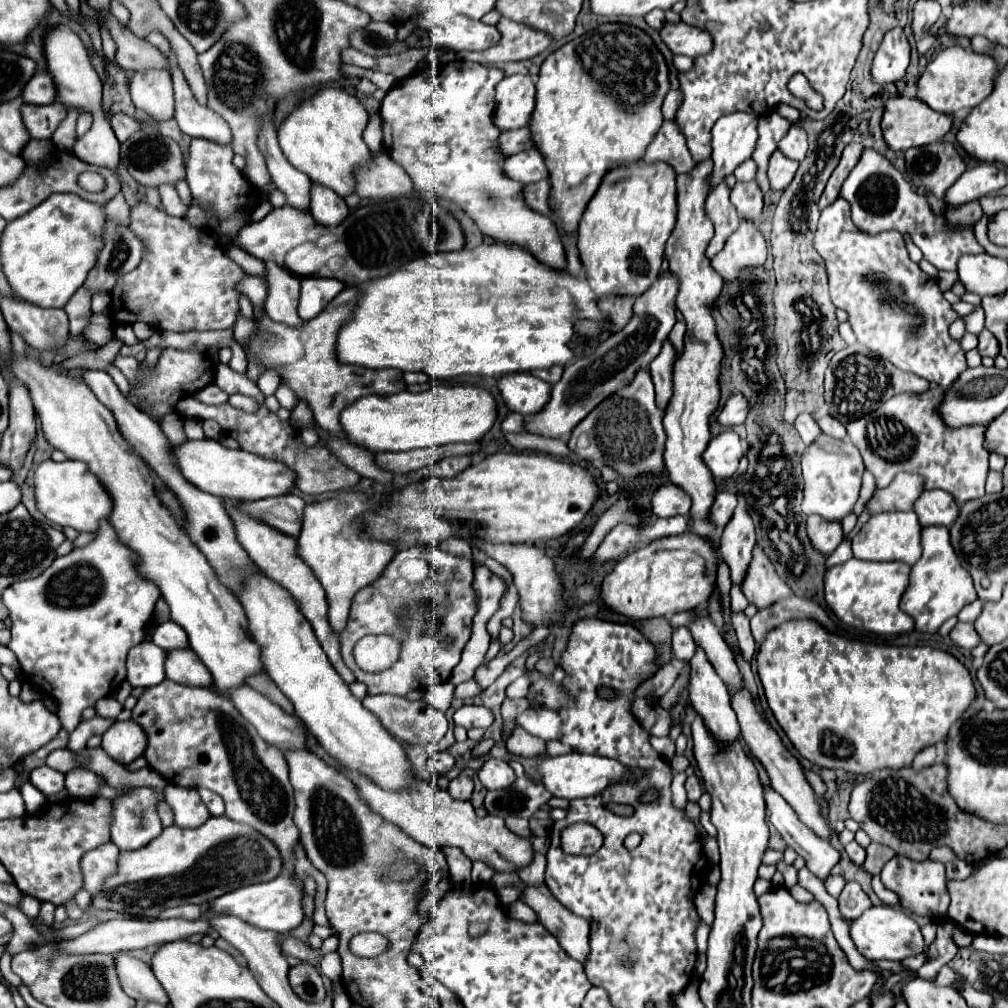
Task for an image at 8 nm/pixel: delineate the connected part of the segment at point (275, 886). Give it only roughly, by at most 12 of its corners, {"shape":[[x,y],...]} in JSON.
{"shape":[[287,873],[211,905],[289,933],[305,919],[303,883]]}

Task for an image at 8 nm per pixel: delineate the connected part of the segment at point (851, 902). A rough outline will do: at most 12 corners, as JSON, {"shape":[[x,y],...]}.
{"shape":[[855,881],[837,897],[841,915],[857,919],[871,907],[867,893]]}

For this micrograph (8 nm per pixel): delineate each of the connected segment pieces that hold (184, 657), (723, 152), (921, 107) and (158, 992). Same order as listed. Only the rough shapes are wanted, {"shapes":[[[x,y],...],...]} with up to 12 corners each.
{"shapes":[[[189,647],[167,653],[175,683],[211,687],[211,673]],[[731,113],[711,129],[711,189],[751,159],[755,113]],[[887,99],[883,137],[893,151],[941,141],[953,115],[919,99]],[[113,955],[119,983],[133,999],[169,1003],[147,963]]]}

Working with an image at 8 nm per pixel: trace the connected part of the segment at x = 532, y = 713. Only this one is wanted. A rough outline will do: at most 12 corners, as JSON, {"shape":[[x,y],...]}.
{"shape":[[529,709],[515,725],[545,741],[559,739],[561,717],[551,709]]}

